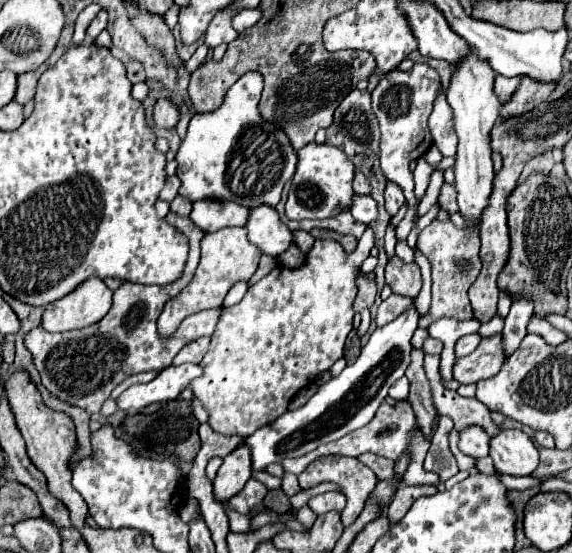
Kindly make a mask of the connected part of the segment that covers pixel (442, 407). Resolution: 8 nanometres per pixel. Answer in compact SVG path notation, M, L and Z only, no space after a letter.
M425 355L425 371L431 383L435 409L441 415L449 415L455 421L457 431L461 431L467 425L481 425L489 435L495 435L499 427L491 421L489 411L483 403L479 403L477 399L453 395L449 389L443 387L441 377L439 377L439 367L441 367L439 361L441 361L439 355Z

